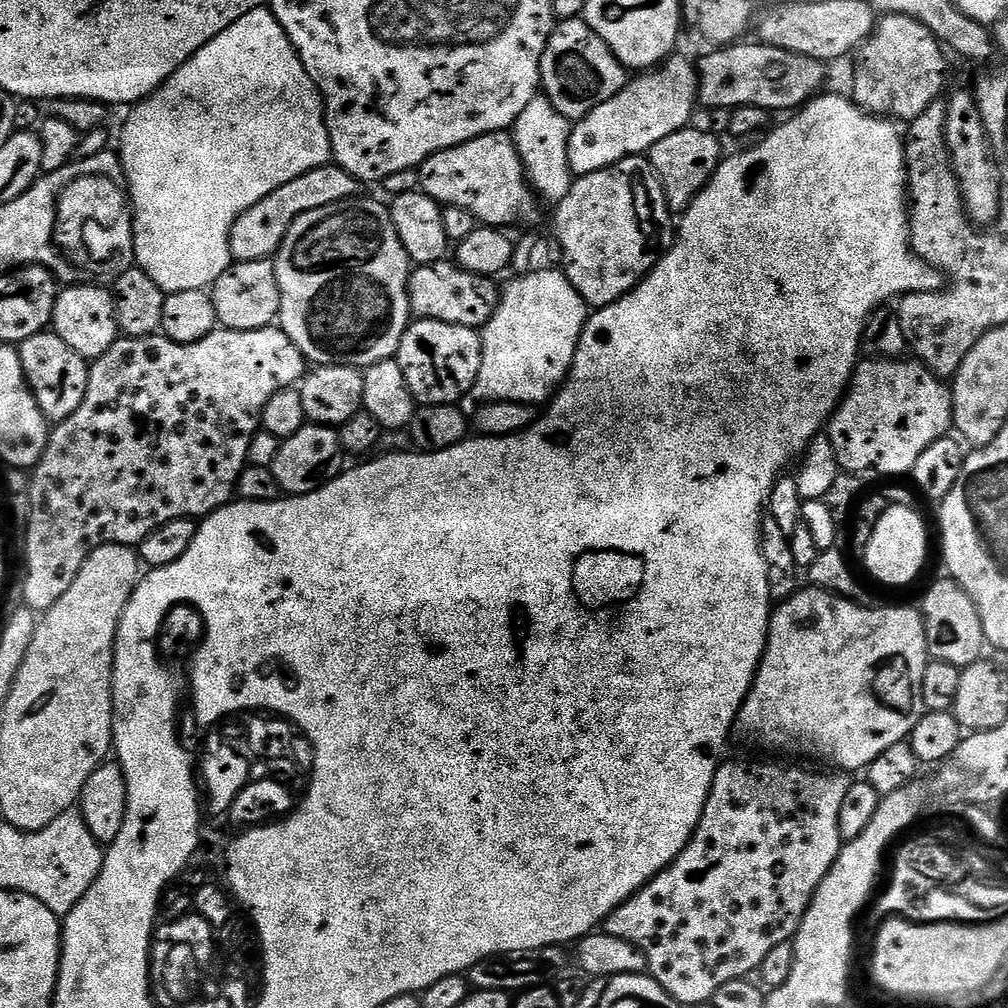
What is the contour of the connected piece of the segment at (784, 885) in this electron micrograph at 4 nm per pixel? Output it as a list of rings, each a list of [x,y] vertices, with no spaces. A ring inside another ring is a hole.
[[[736,760],[733,764],[721,763],[716,769],[716,777],[708,795],[706,806],[702,810],[702,818],[694,830],[692,840],[678,854],[678,858],[669,868],[662,870],[649,884],[640,888],[629,900],[622,902],[604,919],[602,930],[614,938],[622,938],[622,942],[630,942],[648,960],[647,975],[657,980],[681,1006],[688,1004],[705,1004],[711,1001],[718,986],[726,986],[726,982],[742,980],[750,970],[758,970],[762,966],[762,958],[774,950],[774,946],[787,944],[795,937],[800,928],[802,918],[812,901],[816,887],[826,878],[830,866],[838,858],[842,847],[838,830],[838,814],[842,811],[842,801],[846,799],[846,790],[854,783],[851,775],[840,770],[824,770],[828,772],[807,772],[804,768],[787,768],[784,764],[751,764],[748,760]]]

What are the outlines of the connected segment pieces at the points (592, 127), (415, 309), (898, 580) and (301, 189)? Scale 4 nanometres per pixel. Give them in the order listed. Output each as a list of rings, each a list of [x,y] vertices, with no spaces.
[[[673,54],[663,64],[645,71],[637,78],[629,79],[624,89],[614,98],[602,102],[590,114],[571,125],[572,133],[568,143],[568,161],[577,177],[594,174],[603,168],[614,166],[628,156],[644,156],[654,146],[654,142],[662,142],[666,134],[674,134],[678,130],[689,127],[693,123],[692,111],[698,108],[700,77],[695,63],[692,64],[681,54]]]
[[[451,259],[436,264],[421,264],[411,269],[408,277],[408,311],[418,320],[450,322],[454,326],[483,329],[500,305],[501,289],[491,276],[474,274]]]
[[[889,504],[886,514],[878,518],[878,526],[874,526],[874,534],[862,550],[864,568],[878,583],[904,588],[919,578],[928,560],[928,528],[918,513],[916,508]]]
[[[335,162],[324,164],[318,170],[310,170],[302,174],[302,178],[294,178],[294,182],[286,182],[286,186],[278,186],[274,194],[266,194],[262,202],[250,206],[250,210],[243,212],[234,222],[230,234],[233,261],[254,262],[275,257],[290,226],[299,216],[310,210],[322,210],[322,206],[330,206],[343,200],[355,200],[361,195],[360,188],[361,181],[342,170]]]

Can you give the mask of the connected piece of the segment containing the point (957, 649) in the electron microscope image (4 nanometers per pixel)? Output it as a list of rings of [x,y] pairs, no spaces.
[[[943,579],[934,581],[924,596],[922,615],[928,654],[931,659],[950,662],[950,666],[961,669],[985,655],[986,641],[982,630],[982,618],[978,618],[978,610],[970,594],[966,594],[966,590],[962,590],[962,586],[955,580]]]

